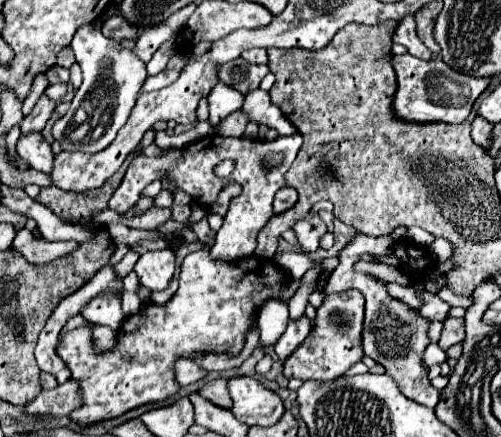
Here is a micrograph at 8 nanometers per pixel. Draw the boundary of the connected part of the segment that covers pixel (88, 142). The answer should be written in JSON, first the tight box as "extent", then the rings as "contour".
{"extent":[52,23,148,153],"contour":[[[92,23],[76,31],[70,47],[82,67],[84,83],[76,91],[66,115],[54,121],[52,137],[62,145],[62,151],[98,153],[116,139],[118,131],[128,121],[128,115],[136,105],[140,87],[148,77],[146,65],[130,49],[122,49],[116,41],[108,37],[94,37]]]}

